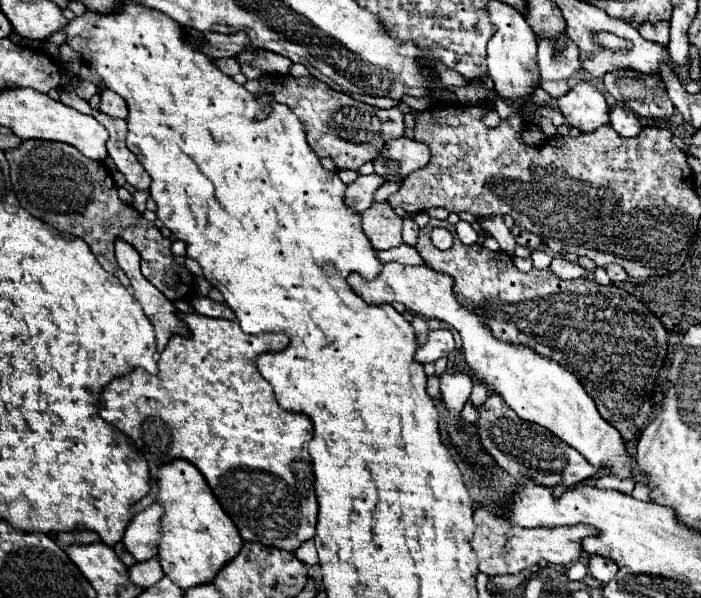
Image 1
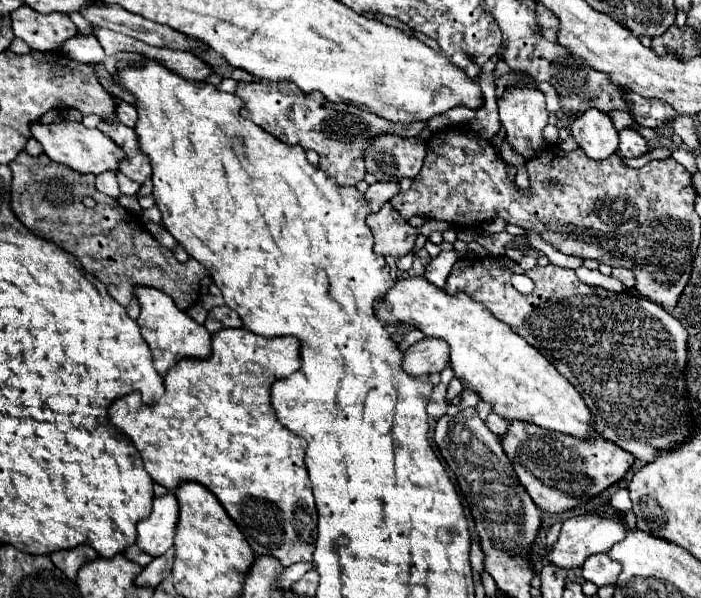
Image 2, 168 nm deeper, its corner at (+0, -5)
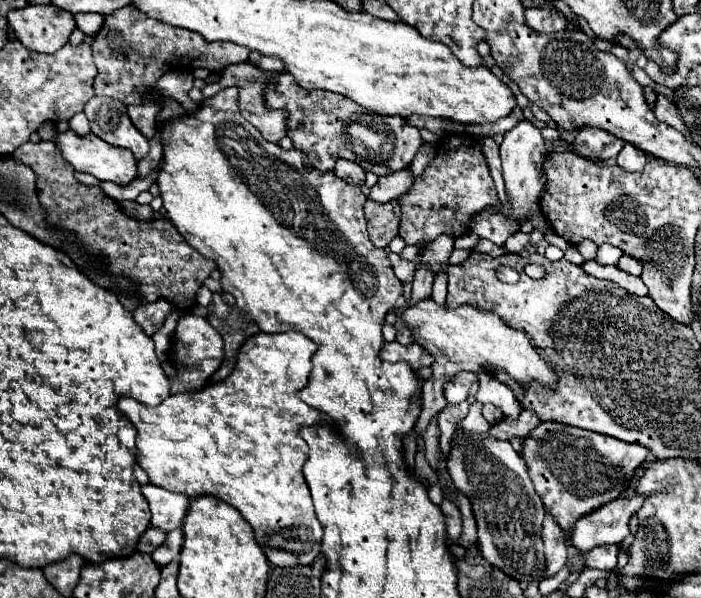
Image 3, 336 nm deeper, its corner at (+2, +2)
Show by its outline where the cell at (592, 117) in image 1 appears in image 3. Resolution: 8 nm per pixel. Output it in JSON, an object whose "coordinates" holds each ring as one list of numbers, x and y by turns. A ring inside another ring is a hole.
{"coordinates":[[582,126,576,132,576,138,572,142,572,150,576,154,588,156,588,158,600,158,600,160,616,158,616,154,622,150,622,146,624,146,622,138,618,138,606,130,592,128,592,126]]}

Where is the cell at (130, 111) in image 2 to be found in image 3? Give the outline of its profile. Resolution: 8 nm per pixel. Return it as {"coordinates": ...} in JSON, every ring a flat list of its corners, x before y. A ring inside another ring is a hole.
{"coordinates":[[130,104,128,106,128,116,130,116,132,124,146,138,152,138,152,134,154,134,154,126,156,126,156,120,158,120,158,112,160,112,160,106,158,104,148,104,148,106]]}

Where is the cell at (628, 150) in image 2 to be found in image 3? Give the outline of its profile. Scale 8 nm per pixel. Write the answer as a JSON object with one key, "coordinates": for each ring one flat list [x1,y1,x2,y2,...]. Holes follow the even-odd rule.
{"coordinates":[[626,142,616,158,616,164,624,166,624,170,628,170,628,172,640,172,646,164,646,154,642,150,638,150,634,144]]}

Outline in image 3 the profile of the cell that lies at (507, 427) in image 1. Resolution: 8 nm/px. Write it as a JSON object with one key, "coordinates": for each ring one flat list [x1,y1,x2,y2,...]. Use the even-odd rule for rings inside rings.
{"coordinates":[[542,422,522,440,520,456,526,462,528,476,546,512,552,514,564,530,570,530,578,516,614,500,626,488,634,470,648,458,648,450,568,424]]}

